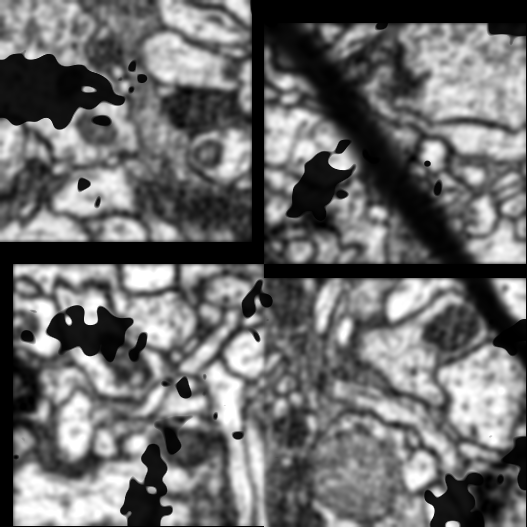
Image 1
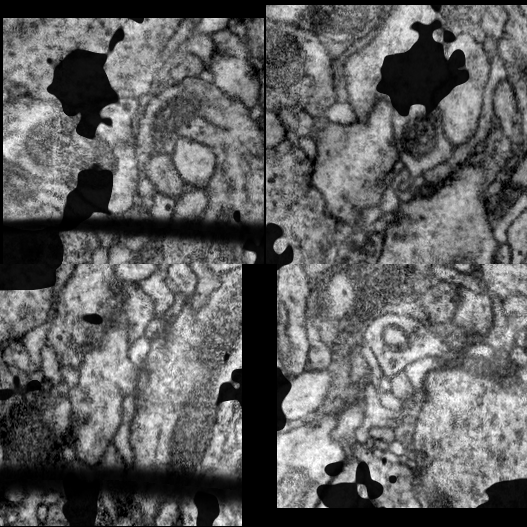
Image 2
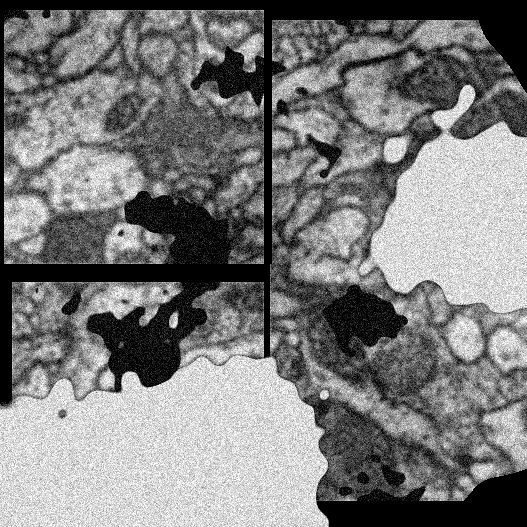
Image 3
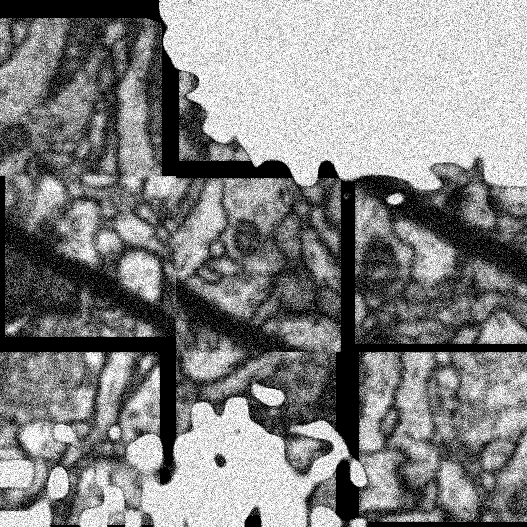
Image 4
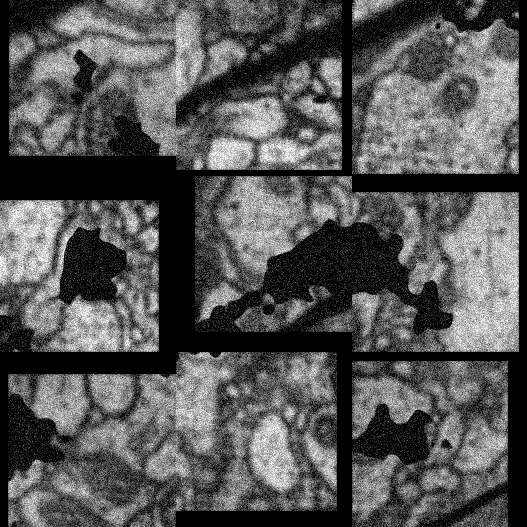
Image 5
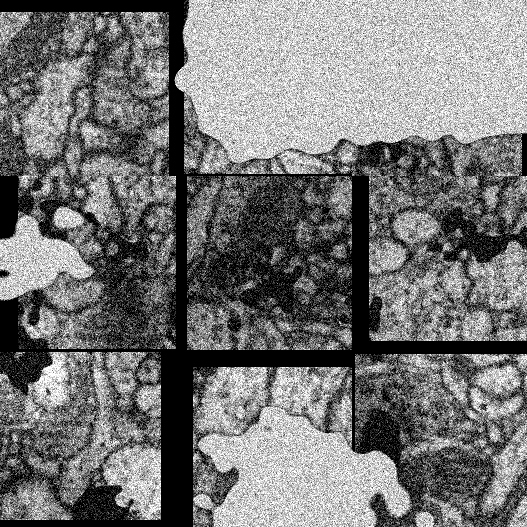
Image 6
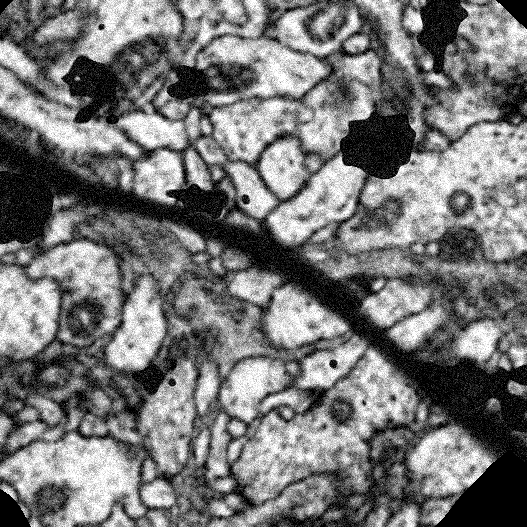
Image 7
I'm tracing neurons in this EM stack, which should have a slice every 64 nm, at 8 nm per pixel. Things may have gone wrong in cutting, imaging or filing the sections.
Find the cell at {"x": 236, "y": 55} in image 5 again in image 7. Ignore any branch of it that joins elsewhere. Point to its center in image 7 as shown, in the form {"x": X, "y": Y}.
{"x": 255, "y": 285}

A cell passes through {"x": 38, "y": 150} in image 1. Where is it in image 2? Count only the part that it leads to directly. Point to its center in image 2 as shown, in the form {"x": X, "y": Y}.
{"x": 16, "y": 353}

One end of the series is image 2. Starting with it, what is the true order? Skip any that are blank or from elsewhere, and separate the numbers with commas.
2, 3, 6, 4, 1, 7, 5

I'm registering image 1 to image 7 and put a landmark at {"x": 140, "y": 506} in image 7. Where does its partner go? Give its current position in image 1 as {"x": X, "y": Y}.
{"x": 496, "y": 223}

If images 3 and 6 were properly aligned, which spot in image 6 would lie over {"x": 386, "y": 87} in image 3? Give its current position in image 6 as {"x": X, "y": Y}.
{"x": 146, "y": 482}

